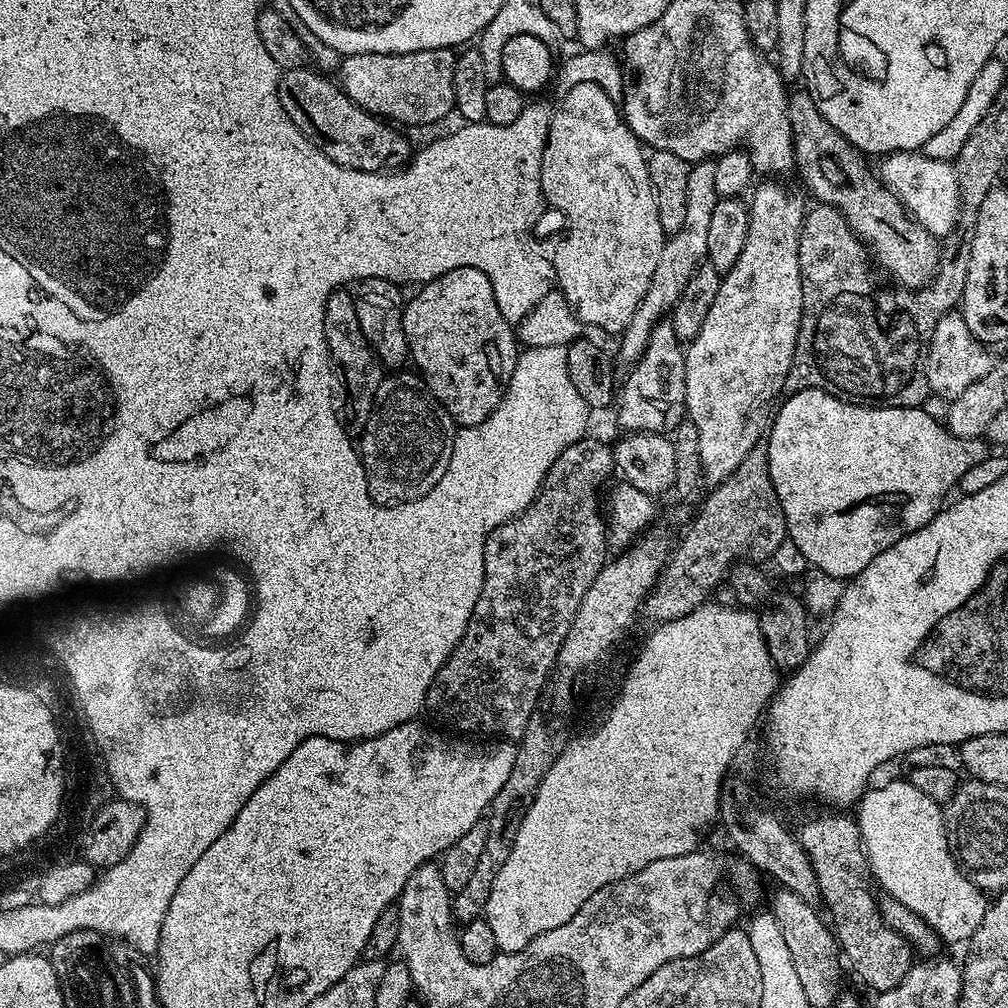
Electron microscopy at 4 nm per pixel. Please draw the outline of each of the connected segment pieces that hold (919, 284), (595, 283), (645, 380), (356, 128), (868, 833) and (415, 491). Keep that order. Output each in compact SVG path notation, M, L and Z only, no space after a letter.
M807 90L793 91L788 97L788 113L790 114L790 130L794 138L796 154L795 169L804 178L805 184L812 191L813 201L834 206L846 218L852 233L860 240L877 265L881 264L895 283L902 288L919 290L927 288L936 277L936 271L942 259L942 244L937 237L926 231L923 226L909 216L908 211L900 204L900 199L880 181L879 175L867 164L860 149L855 148L826 118L822 118L822 110L814 102Z
M587 80L578 86L567 89L563 93L564 97L560 100L560 105L555 105L552 121L550 122L550 130L546 138L546 146L542 154L542 170L540 171L540 188L544 192L544 199L550 205L560 208L559 215L566 221L566 235L564 241L560 244L560 249L556 253L551 253L550 259L552 266L556 270L556 284L559 291L564 293L565 298L569 302L569 306L579 317L581 325L588 326L593 324L596 328L601 328L604 332L613 332L619 334L624 331L624 327L630 322L630 318L634 318L634 314L638 310L638 306L642 302L642 298L646 294L646 290L650 286L650 282L654 278L654 270L658 266L658 258L662 254L662 246L665 242L664 231L662 230L662 222L658 222L658 202L656 195L652 189L650 182L650 174L648 173L648 156L639 140L631 132L624 122L621 109L614 101L608 97L608 92L603 83L595 80Z
M661 322L652 331L652 337L639 359L629 369L630 374L623 379L616 411L618 420L627 433L658 432L661 434L675 431L685 419L687 408L685 349L674 334L671 323Z
M308 66L286 68L281 71L278 82L278 102L282 102L282 110L286 110L290 122L294 122L294 126L298 126L298 130L302 130L305 138L314 144L319 152L326 154L326 158L330 158L342 166L363 172L378 172L400 170L409 163L408 144L395 132L397 129L391 123L361 110L353 100L348 99L339 83L332 81L331 84L326 77L311 72Z
M900 778L881 788L869 787L860 798L854 819L860 827L860 840L875 883L879 887L881 884L891 899L902 902L906 910L925 920L945 945L963 945L971 940L978 926L982 926L990 900L964 875L952 855L941 805Z
M406 371L385 375L380 381L370 418L358 436L358 451L368 479L368 493L376 504L404 504L434 490L438 478L442 478L442 474L446 474L446 466L450 466L450 454L458 431L452 415L432 397L432 393L411 371Z

